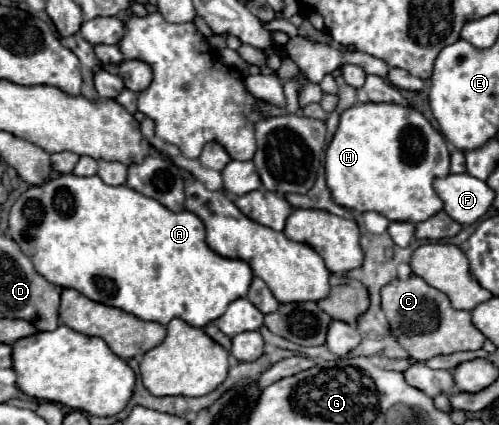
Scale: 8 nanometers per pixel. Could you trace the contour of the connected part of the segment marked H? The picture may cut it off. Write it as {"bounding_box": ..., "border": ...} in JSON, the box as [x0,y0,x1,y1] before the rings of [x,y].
{"bounding_box":[326,104,450,222],"border":[[[358,104],[340,116],[338,130],[326,150],[326,182],[332,198],[350,210],[378,212],[392,222],[424,222],[438,214],[444,204],[432,188],[436,178],[450,174],[450,150],[440,132],[414,108],[398,104]]]}

